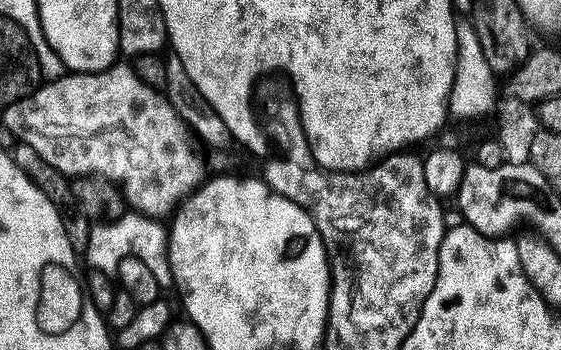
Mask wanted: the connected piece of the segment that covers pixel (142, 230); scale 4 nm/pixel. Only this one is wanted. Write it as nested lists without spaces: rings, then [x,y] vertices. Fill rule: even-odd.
[[[127,211],[115,221],[95,224],[91,228],[84,257],[85,260],[90,260],[89,268],[99,269],[111,275],[117,274],[120,259],[125,257],[144,259],[144,263],[148,263],[152,275],[156,275],[156,283],[159,287],[175,284],[174,276],[170,270],[167,226],[161,220],[144,217],[137,211]]]

